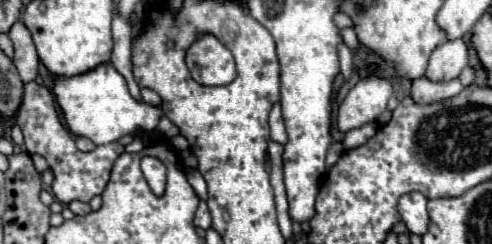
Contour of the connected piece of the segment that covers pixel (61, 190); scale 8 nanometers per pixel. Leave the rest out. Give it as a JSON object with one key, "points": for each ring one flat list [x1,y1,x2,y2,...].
{"points":[[37,82,25,84,23,102,17,112,17,126,23,130,27,152,41,154,49,162,49,166,55,174,53,196,59,202,63,202,63,204,69,204,73,200,89,202,93,196,103,194,103,190,109,182,111,166,119,158,119,154,123,154,123,146,119,142,97,146,93,152,81,152,75,146,75,138,69,134,67,128,63,128,63,124,59,120,53,94,45,86,39,86]]}

